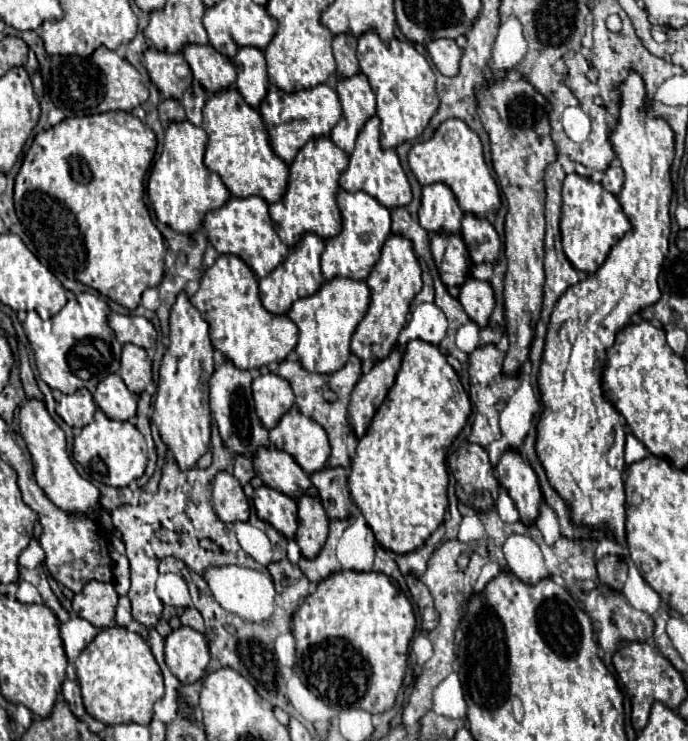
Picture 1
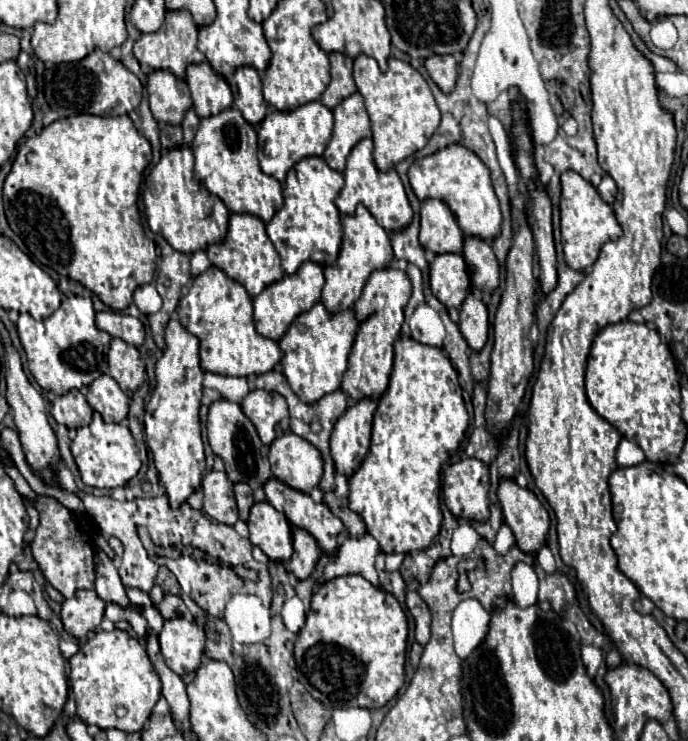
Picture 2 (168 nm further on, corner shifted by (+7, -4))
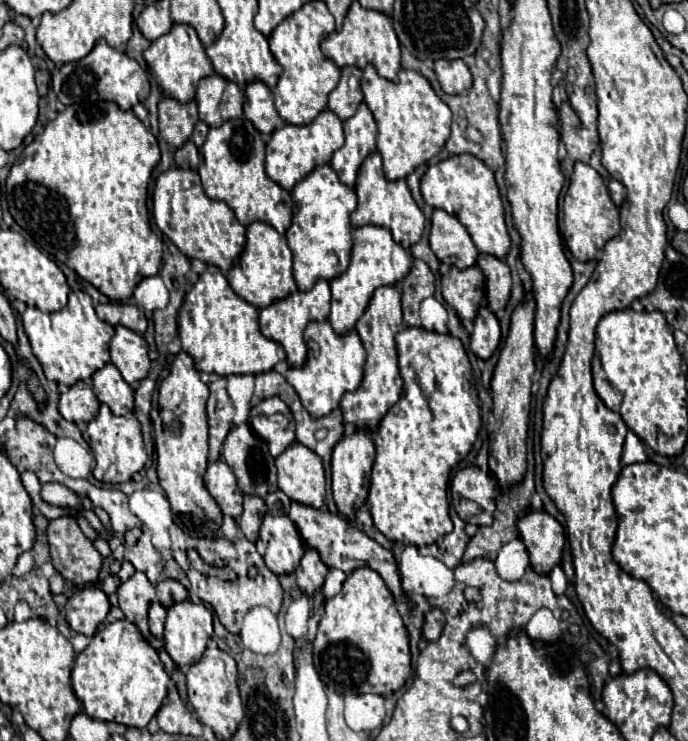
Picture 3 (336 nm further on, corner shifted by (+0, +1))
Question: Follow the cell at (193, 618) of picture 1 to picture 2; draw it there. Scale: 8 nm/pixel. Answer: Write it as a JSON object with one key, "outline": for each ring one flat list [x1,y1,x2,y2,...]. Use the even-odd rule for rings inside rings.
{"outline":[[166,594,162,604,158,606,158,610,166,620,170,620,170,618,188,618,188,620,192,620,192,616,190,616,190,612,188,612,188,608,186,608,186,604,182,602,180,596]]}

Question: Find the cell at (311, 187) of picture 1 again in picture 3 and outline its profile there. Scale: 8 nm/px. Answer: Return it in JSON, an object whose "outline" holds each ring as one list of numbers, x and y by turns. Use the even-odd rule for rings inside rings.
{"outline":[[331,165,315,167,291,191,293,197,293,223,285,233,289,249,293,251,293,275,301,291,309,291,319,279,331,281,343,275,351,259,351,213,357,207,357,195,345,187]]}

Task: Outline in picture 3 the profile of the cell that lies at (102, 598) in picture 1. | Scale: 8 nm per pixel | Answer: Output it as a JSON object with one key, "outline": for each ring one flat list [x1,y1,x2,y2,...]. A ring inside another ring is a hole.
{"outline":[[85,587,67,599,67,623,75,633,93,637,99,623,105,621,109,607,109,599,99,587]]}

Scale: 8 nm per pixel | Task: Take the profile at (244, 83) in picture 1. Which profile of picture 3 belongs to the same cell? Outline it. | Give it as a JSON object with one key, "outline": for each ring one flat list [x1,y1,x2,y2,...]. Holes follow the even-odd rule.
{"outline":[[253,81,245,87,245,117,257,127,259,133,269,135,277,129,279,121,279,113,275,111,273,105,273,93,271,89,261,83,261,81]]}

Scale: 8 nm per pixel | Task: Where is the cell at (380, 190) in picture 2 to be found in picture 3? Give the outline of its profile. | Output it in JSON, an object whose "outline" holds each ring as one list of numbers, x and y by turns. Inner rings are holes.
{"outline":[[371,153,365,159,365,163,361,165,357,185,355,185,355,193,357,193,359,203,357,203,357,209,351,215,351,225,353,227,363,227,363,225,387,227,391,231,391,237,405,251,409,251,411,245,415,245,421,239,423,229,425,229,425,217,423,217,421,209,417,207,417,203,413,201,411,191,409,191,405,181,387,181,385,179,379,153]]}

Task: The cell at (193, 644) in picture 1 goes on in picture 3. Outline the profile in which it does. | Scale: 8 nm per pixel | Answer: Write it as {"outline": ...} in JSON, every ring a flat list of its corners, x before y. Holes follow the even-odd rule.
{"outline":[[189,599,179,601,167,609,167,621,163,629,165,651,171,659,189,667,201,659,207,639,213,635,213,613,203,603,191,603]]}

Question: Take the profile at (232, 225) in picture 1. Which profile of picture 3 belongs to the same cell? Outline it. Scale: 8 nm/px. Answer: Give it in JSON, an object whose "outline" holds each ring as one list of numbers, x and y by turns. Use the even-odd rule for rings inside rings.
{"outline":[[251,223,247,227,245,251,241,253,233,269,227,273,227,279,233,291,257,309,269,307,269,303,275,303,277,299,285,299,289,291,297,291,291,271,291,249,285,237,273,231,273,227,269,227,267,223]]}

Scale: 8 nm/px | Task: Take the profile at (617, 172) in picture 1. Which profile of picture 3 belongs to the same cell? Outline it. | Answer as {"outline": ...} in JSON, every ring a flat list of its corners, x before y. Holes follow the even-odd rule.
{"outline":[[611,179,611,181,609,181,609,193,611,193,613,203,615,203,617,207,621,207,621,203,625,201,625,187,623,187,619,181]]}

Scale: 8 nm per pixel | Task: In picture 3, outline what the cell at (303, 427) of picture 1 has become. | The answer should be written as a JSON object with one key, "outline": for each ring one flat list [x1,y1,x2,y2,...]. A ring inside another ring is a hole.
{"outline":[[293,443,275,459,279,489,295,503,321,509,325,499,325,471,319,455]]}

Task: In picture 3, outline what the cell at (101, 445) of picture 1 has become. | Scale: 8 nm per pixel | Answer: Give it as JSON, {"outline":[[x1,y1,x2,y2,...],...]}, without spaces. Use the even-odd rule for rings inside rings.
{"outline":[[101,405,97,417,87,425,87,431,83,433,85,441,89,443,89,447,93,449,95,455,95,479,103,481,103,483,125,483,133,477,133,473,141,471,147,455,145,455,145,447,143,447,143,435,141,435,141,423,135,417,117,417,111,413,111,409,107,405]]}

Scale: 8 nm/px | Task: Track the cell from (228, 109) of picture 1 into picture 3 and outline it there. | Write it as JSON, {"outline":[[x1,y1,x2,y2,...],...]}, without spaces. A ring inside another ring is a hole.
{"outline":[[245,117,225,121,221,127,209,129,207,141,199,149,199,177,209,199,227,203,241,225,255,221,271,225,277,233,285,235,291,227,293,201,291,195,273,183,265,173,265,141,261,133]]}

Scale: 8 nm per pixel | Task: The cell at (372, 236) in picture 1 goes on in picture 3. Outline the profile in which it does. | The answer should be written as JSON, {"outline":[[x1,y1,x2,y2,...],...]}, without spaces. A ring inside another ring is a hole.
{"outline":[[365,225,353,229,353,253,351,253,351,263,349,269,333,279,331,285,331,315,329,323,337,335,347,335,349,331,355,329,355,323,359,317,365,313,373,291,383,285,397,285,399,281,405,279,405,275,411,269,411,257,407,251,393,241,389,229,385,227,375,227,375,225]]}

